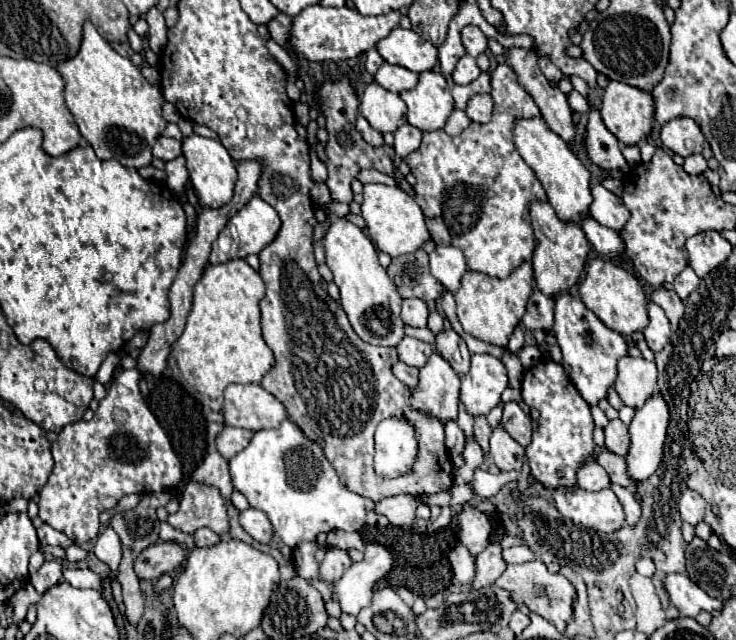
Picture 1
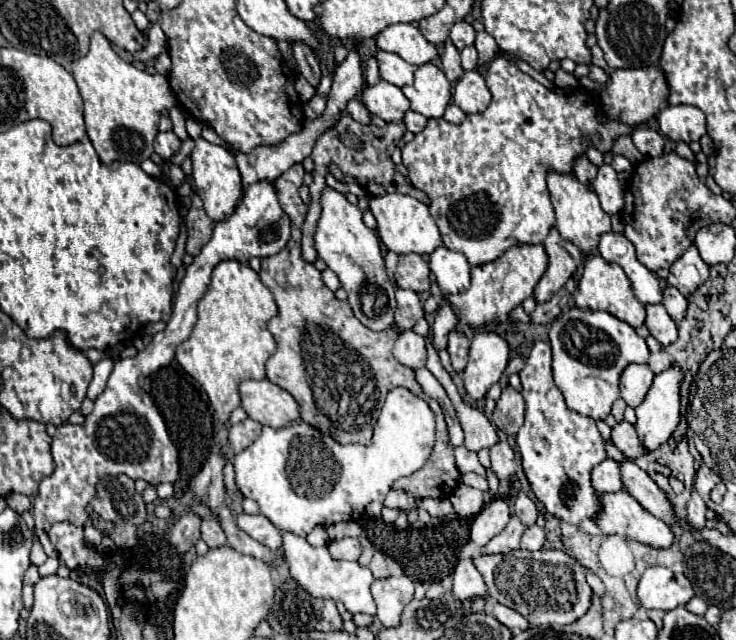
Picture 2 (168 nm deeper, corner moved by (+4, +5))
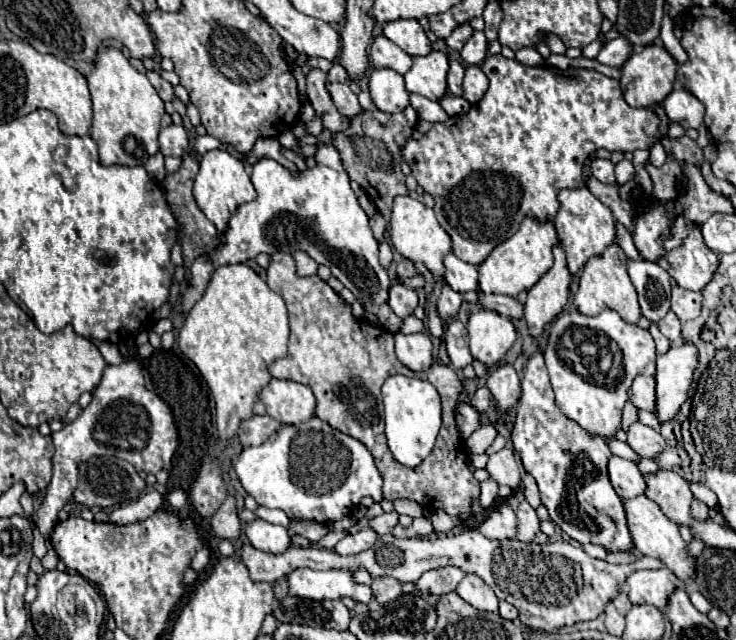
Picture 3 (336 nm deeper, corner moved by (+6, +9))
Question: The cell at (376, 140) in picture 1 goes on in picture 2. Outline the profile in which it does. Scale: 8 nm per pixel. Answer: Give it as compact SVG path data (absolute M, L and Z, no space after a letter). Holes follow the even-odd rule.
M353 98L349 104L347 104L347 114L355 120L355 122L359 122L359 124L371 124L371 114L367 112L367 108L357 100L357 98Z

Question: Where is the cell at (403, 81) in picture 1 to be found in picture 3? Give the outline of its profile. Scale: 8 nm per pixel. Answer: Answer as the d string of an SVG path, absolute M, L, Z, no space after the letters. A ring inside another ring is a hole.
M381 34L371 46L371 62L375 68L393 68L399 74L405 74L411 68L413 58Z

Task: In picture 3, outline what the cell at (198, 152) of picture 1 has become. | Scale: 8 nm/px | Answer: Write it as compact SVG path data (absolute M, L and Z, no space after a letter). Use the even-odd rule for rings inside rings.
M211 150L211 152L201 156L199 164L201 164L201 168L199 168L199 174L195 176L195 188L193 188L195 200L197 200L199 208L205 212L205 216L223 234L225 230L229 230L229 218L233 216L233 212L241 204L247 204L257 196L253 182L249 180L249 174L247 174L243 162L237 160L235 156L231 156L229 152Z

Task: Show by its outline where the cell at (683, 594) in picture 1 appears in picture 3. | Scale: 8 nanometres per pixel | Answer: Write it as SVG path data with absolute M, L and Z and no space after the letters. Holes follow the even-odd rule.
M661 568L633 572L631 576L627 576L627 586L627 596L633 604L653 604L657 608L665 608L669 594L675 588L681 588L683 582L667 568Z

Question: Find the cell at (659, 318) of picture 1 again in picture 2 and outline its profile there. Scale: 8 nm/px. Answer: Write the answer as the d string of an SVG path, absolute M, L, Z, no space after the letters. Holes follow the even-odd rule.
M659 304L659 306L647 306L647 320L645 326L649 328L651 336L667 346L677 338L677 324L671 320L671 316L667 314L667 310Z

